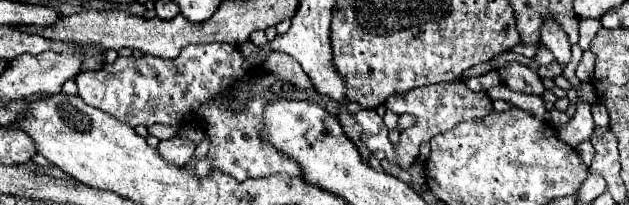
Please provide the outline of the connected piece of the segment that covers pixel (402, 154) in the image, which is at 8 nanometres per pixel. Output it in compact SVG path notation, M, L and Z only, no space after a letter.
M455 80L412 88L410 92L404 92L404 94L392 94L384 102L384 106L388 110L392 110L394 114L412 114L416 118L416 124L402 130L398 144L394 144L394 154L398 158L398 166L408 170L414 164L422 142L428 142L432 136L450 130L458 122L486 116L486 112L492 110L492 100L485 92L473 92L464 82Z

